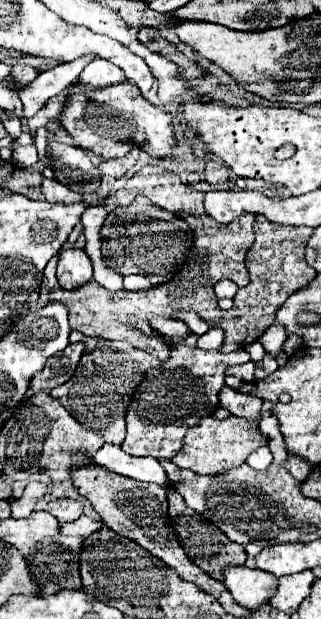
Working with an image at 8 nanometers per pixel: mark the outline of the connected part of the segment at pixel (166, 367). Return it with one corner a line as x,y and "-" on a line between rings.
189,335
183,341
169,343
169,359
161,367
153,367
145,373
139,387
131,395
127,407
127,437
123,441
123,451
135,457
155,457
171,459
183,447
183,433
197,425
201,417
213,415
219,405
219,391
225,385
225,369
251,360
244,349
233,353
203,351
197,345
197,337

